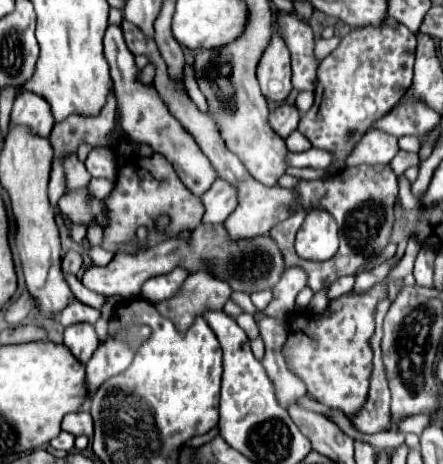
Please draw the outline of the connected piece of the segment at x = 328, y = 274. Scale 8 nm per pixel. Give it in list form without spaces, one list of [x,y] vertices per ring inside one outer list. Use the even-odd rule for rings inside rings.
[[[361,164],[361,166],[355,166],[355,168],[345,168],[339,174],[325,178],[325,180],[313,180],[313,182],[301,180],[299,186],[295,186],[295,190],[301,196],[303,206],[321,206],[321,208],[329,210],[339,224],[339,250],[327,262],[303,260],[295,252],[293,242],[295,242],[297,230],[303,224],[305,212],[297,212],[291,218],[287,218],[287,220],[283,220],[283,222],[279,222],[277,226],[271,228],[271,238],[279,244],[283,256],[285,256],[285,266],[287,268],[303,266],[309,274],[307,284],[313,292],[321,290],[323,284],[333,284],[341,276],[359,274],[363,264],[369,258],[373,258],[375,254],[379,254],[383,250],[383,246],[389,242],[393,220],[395,220],[393,204],[395,204],[397,190],[399,190],[391,164],[387,164],[387,166]]]

